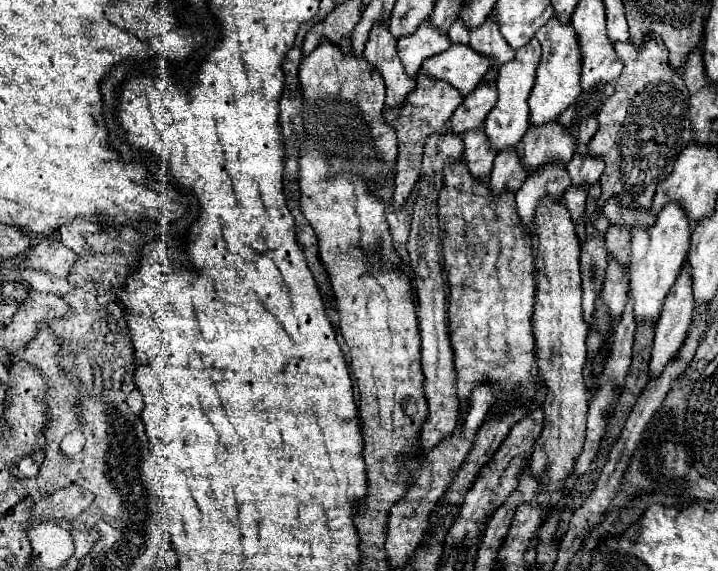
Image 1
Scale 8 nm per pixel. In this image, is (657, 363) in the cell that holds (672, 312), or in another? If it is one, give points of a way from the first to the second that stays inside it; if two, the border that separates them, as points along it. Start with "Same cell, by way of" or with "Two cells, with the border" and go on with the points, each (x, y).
Same cell, by way of (661, 339)

